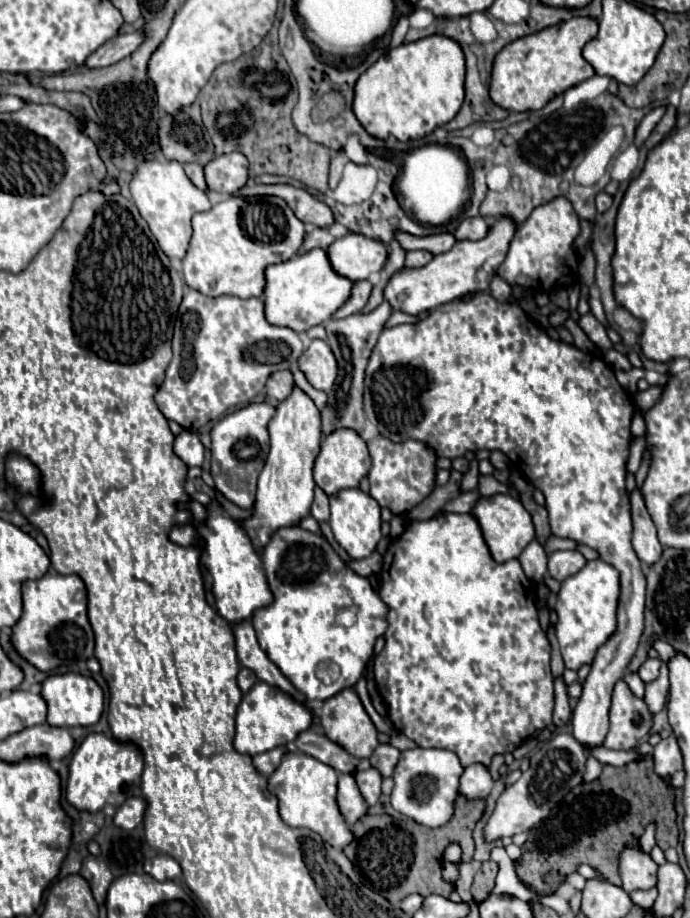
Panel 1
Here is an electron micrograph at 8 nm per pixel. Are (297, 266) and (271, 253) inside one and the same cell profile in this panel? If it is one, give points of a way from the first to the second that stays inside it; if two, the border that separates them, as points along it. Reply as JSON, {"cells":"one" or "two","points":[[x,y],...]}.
{"cells":"two","points":[[263,296],[263,290],[266,288],[266,269],[270,265],[289,261],[292,257],[297,256],[298,253]]}

